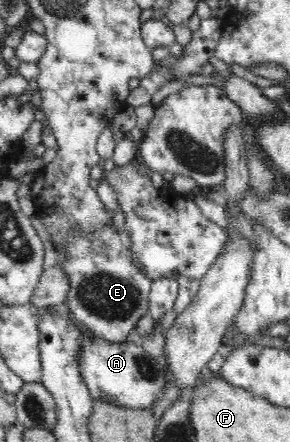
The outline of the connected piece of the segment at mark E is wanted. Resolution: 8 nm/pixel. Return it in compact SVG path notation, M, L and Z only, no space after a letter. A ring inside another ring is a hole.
M113 222L104 231L92 236L76 232L66 243L63 252L66 262L57 265L69 278L71 289L65 304L75 319L96 337L110 343L124 343L149 309L151 280L137 269L130 241L125 227L118 230Z

